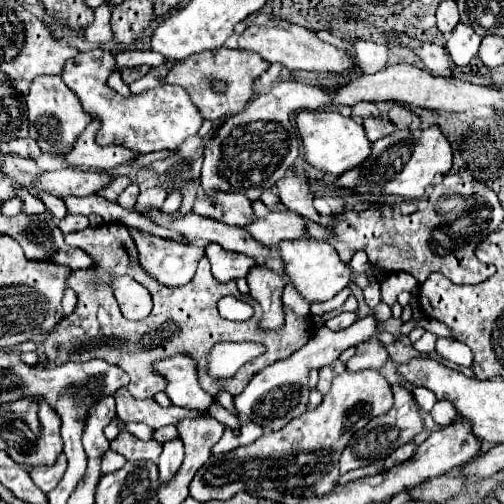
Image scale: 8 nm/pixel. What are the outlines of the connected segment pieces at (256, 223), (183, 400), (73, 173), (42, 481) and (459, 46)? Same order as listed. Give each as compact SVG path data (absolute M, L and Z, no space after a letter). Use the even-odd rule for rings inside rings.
M271 212L265 220L255 218L249 226L245 226L245 230L249 230L249 234L253 234L259 242L265 242L265 246L277 248L283 240L303 238L307 234L307 224L297 212Z
M181 352L157 360L153 368L167 380L165 394L175 406L207 410L213 404L211 394L205 392L197 380L197 364L189 354L185 356L185 352Z
M63 168L55 172L45 172L37 178L37 188L47 190L59 198L67 196L91 196L97 194L103 186L107 186L113 176L105 172L93 170L79 170L79 168Z
M61 454L61 458L57 460L57 466L41 466L41 470L33 470L31 478L47 494L49 490L53 490L59 484L65 470L67 470L67 458L65 458L65 454Z
M459 22L455 26L455 30L449 34L447 50L457 66L467 66L471 62L471 58L477 54L479 44L481 44L481 36L475 34L469 26Z

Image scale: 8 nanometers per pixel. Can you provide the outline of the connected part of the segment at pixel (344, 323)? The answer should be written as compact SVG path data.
M339 314L335 318L331 318L325 326L331 330L345 330L355 322L355 314Z

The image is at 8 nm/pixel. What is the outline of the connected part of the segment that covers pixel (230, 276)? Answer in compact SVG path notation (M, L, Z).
M209 244L205 248L205 256L211 262L213 276L217 280L221 280L221 282L245 278L247 272L249 272L249 268L255 264L253 258L245 258L245 254L225 252L219 244Z

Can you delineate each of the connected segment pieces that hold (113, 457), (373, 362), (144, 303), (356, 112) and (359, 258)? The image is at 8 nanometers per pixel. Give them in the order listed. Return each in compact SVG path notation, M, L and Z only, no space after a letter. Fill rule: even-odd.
M109 450L101 466L103 466L103 472L109 474L109 472L117 472L117 470L121 470L121 468L125 466L125 462L127 462L127 460L125 460L123 456L119 456L117 452L111 452L111 450Z
M367 340L357 344L357 352L353 358L347 360L347 370L351 372L359 372L365 368L373 368L379 370L383 364L387 362L387 350L379 340Z
M115 278L113 290L125 318L141 320L149 314L151 294L139 282L135 282L133 278Z
M359 102L353 106L353 118L379 118L381 112L377 110L375 104L369 104L369 102Z
M355 252L355 256L351 258L351 262L349 262L349 266L351 266L351 270L355 272L355 274L365 274L365 272L369 272L373 266L371 266L371 262L369 262L369 258L367 258L367 254L365 252Z

